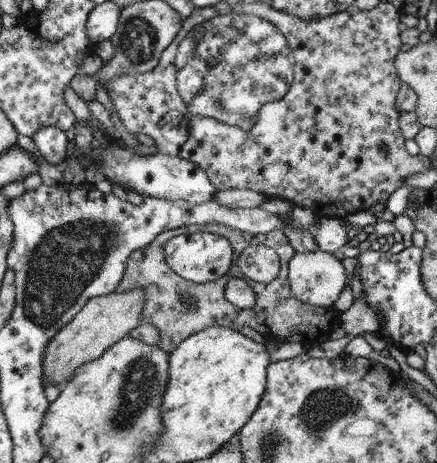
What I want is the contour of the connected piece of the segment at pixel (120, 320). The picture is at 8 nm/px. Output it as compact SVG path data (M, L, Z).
M136 287L136 290L128 290L128 292L111 292L106 296L99 296L91 298L90 302L83 307L83 310L67 323L59 331L59 334L48 344L47 352L44 352L44 359L42 368L44 369L44 385L62 387L68 380L72 380L72 376L76 374L88 362L98 360L111 346L118 343L128 332L132 332L134 328L138 327L142 322L140 316L144 308L144 290Z

